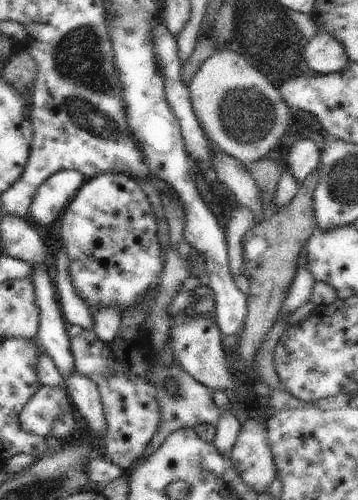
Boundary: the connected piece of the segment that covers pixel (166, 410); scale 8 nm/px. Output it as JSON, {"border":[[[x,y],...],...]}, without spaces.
{"border":[[[160,363],[160,367],[158,365],[152,367],[150,379],[152,379],[152,385],[156,387],[156,401],[160,405],[160,425],[158,425],[156,435],[152,437],[152,441],[141,456],[142,459],[150,457],[166,441],[168,435],[174,433],[176,429],[184,427],[193,429],[196,425],[202,423],[210,423],[216,428],[216,423],[218,423],[222,411],[214,405],[213,392],[210,387],[199,383],[188,371],[174,363],[172,363],[172,367],[164,367],[164,363]]]}

